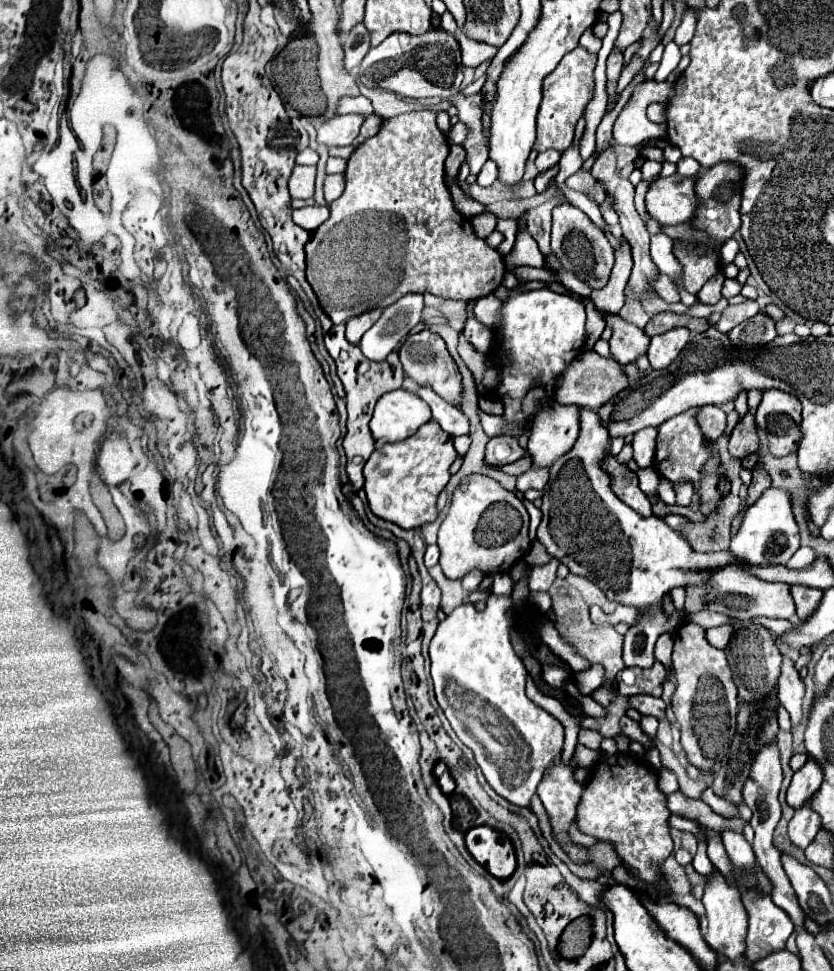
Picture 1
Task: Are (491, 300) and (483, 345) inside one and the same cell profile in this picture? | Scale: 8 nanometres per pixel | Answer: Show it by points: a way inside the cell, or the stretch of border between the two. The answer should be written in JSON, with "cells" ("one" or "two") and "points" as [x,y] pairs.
{"cells":"two","points":[[477,300],[474,307],[476,317],[486,327],[495,331]]}

